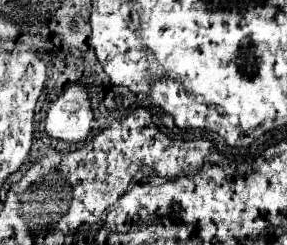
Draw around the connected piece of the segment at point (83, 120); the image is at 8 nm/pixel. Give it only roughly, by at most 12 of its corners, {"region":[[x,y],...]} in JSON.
{"region":[[72,84],[52,102],[46,134],[70,144],[90,134],[88,88]]}

